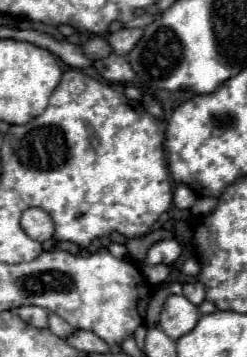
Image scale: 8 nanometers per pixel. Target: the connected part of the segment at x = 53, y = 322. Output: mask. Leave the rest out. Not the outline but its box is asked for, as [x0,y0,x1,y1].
[49,313,77,337]

